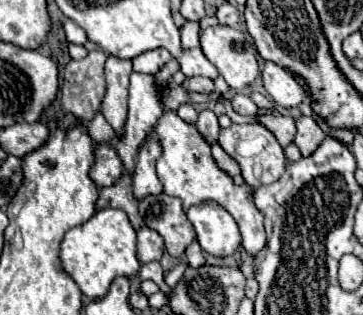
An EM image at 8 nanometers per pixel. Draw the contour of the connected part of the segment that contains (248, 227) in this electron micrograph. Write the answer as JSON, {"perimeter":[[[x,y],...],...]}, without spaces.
{"perimeter":[[[165,111],[153,131],[159,137],[161,147],[163,147],[163,155],[157,161],[157,175],[163,183],[165,193],[179,197],[183,201],[185,211],[191,205],[197,205],[197,203],[203,203],[203,201],[219,203],[237,221],[241,237],[243,237],[241,245],[245,247],[245,251],[251,257],[257,257],[257,253],[265,247],[265,229],[263,229],[263,217],[255,209],[251,189],[247,185],[241,185],[241,187],[233,185],[233,179],[217,167],[215,159],[211,157],[211,147],[199,135],[195,125],[185,123],[177,113]]]}

